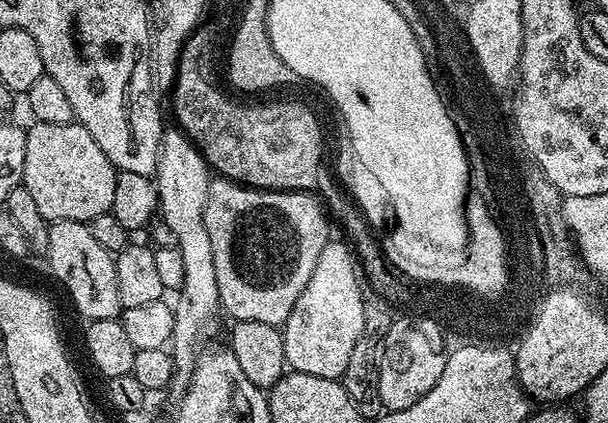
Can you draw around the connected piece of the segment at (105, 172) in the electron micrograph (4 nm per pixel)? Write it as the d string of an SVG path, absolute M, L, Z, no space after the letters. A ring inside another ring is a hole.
M75 121L66 125L33 122L31 126L27 128L22 186L30 193L30 197L34 197L34 205L38 205L38 213L42 213L42 217L47 219L49 224L67 219L89 224L94 217L109 214L114 205L114 185L118 172L106 157L106 153L98 149L94 137L90 137L90 133L86 133L83 125Z

